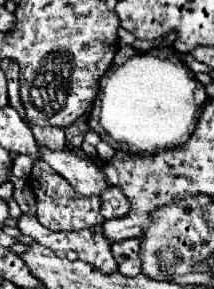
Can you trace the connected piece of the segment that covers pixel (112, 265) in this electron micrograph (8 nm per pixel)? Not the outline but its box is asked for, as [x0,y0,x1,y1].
[17,215,117,273]

